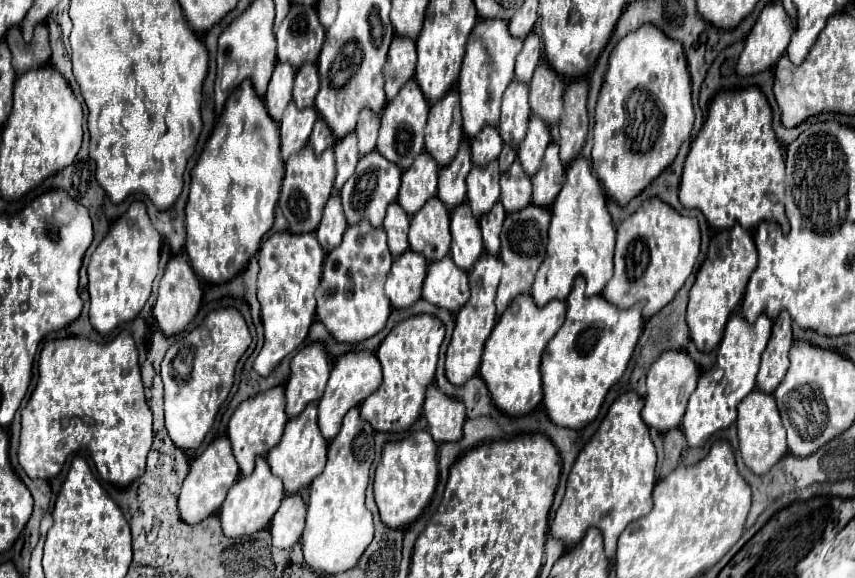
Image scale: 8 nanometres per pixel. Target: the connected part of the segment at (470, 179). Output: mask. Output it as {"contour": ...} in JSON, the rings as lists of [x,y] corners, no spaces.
{"contour":[[[495,161],[485,167],[475,165],[467,175],[467,201],[475,217],[481,217],[499,201],[499,177],[501,173]]]}

